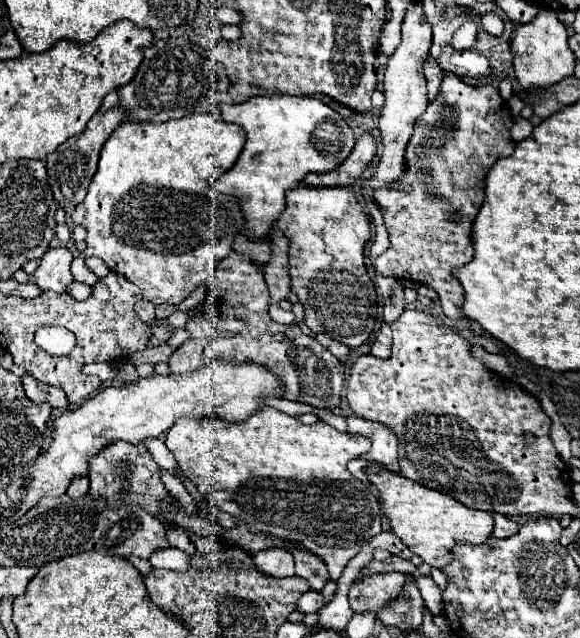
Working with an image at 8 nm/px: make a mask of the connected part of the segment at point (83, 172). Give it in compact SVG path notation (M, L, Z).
M120 104L110 108L110 110L106 110L106 112L94 114L94 118L86 124L82 134L78 134L74 138L68 138L64 144L60 144L56 148L56 152L46 156L48 184L52 188L54 200L66 212L76 208L76 204L80 204L84 200L88 184L90 184L92 176L96 174L96 164L98 164L98 158L100 158L100 150L102 150L104 142L110 138L110 134L114 132L114 128L120 126L120 122L126 120L126 114L128 114L128 110L124 106L120 106Z

